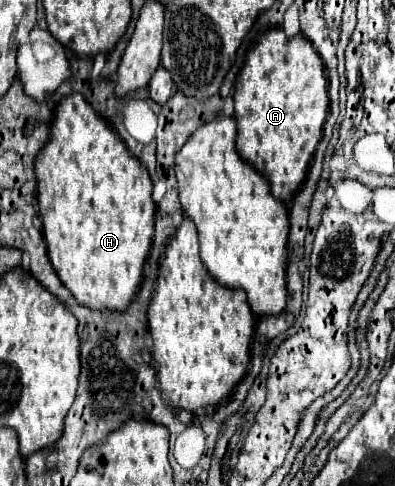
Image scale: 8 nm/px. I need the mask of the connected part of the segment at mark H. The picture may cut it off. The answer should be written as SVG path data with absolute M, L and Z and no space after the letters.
M70 94L56 106L50 126L50 142L36 158L36 176L44 240L58 278L78 304L96 310L124 312L142 282L144 262L154 236L156 204L152 200L152 180L148 170L130 154L124 142L116 138L108 122L94 112L82 94Z

